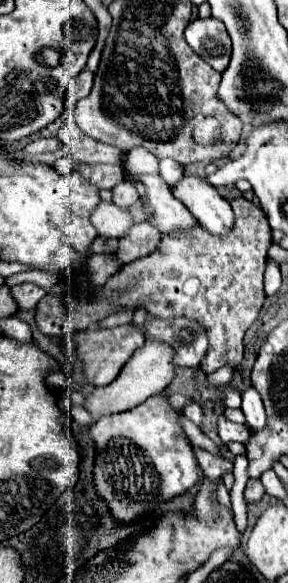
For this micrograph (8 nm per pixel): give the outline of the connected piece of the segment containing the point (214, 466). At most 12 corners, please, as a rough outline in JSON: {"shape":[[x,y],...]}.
{"shape":[[191,443],[204,476],[211,483],[233,473],[232,462]]}

